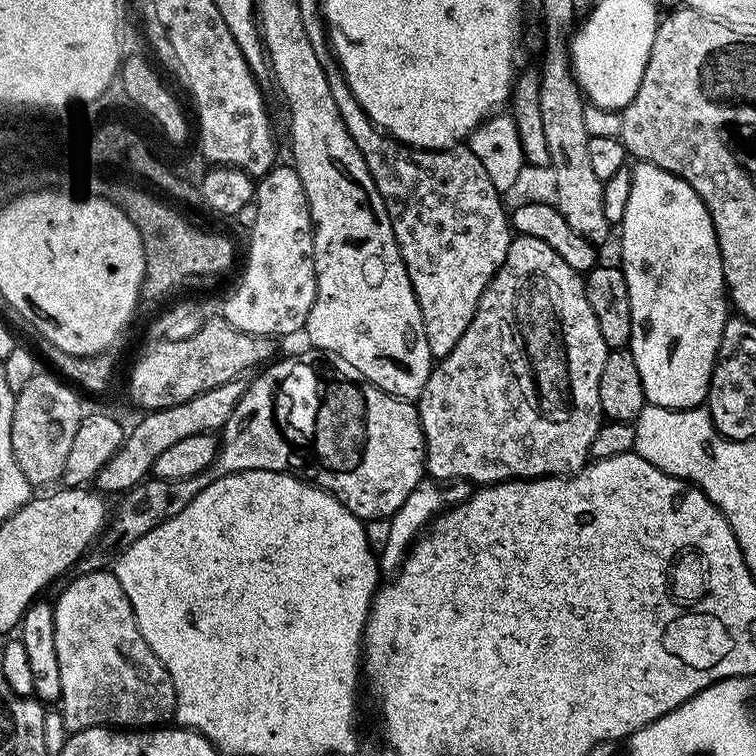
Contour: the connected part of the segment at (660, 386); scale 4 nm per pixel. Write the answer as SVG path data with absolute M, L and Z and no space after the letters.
M637 161L632 168L632 189L630 202L626 202L626 214L623 224L619 225L620 260L624 269L626 286L630 290L630 318L632 319L632 343L630 351L634 358L634 366L638 366L638 374L642 378L644 399L649 404L657 404L663 408L695 408L705 403L708 394L708 383L712 377L712 367L716 364L718 346L722 342L722 330L730 318L730 304L726 299L724 287L724 271L718 238L714 230L714 222L702 202L702 198L682 178L662 170L648 161Z

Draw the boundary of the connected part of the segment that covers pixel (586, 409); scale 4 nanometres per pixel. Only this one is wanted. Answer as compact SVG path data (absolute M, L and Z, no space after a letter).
M513 235L510 250L506 250L506 262L502 262L486 286L478 302L478 310L474 310L474 318L470 318L470 326L466 326L466 334L458 338L458 346L454 346L448 356L439 357L430 378L426 378L418 407L420 425L424 431L424 466L427 475L437 482L469 480L472 486L487 486L502 484L513 478L572 476L575 472L581 472L585 464L589 463L590 442L594 442L594 434L598 434L604 416L598 402L598 378L602 378L602 366L606 366L609 351L602 338L602 330L598 330L598 318L594 318L594 310L590 310L590 302L586 302L581 273L570 270L570 266L566 266L566 262L562 262L562 258L558 258L558 254L554 254L554 250L550 250L550 246L546 246L546 242L539 238Z

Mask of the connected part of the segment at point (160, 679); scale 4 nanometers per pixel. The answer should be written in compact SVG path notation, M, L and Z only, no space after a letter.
M115 571L92 572L67 581L63 592L54 600L54 651L58 654L58 671L62 673L58 704L64 713L64 727L69 733L103 727L144 730L149 726L167 725L175 717L174 682L170 682L170 674L154 650L146 646L130 598L126 598Z

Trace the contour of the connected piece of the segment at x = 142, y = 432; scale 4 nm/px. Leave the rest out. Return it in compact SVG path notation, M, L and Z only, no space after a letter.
M243 379L231 380L214 390L206 390L194 398L169 408L157 408L149 411L133 428L127 429L124 445L102 466L96 475L95 487L101 493L118 492L125 494L153 471L155 462L174 442L182 442L182 438L190 438L190 434L216 434L223 429L224 423L230 418L234 406L242 398L246 384Z

